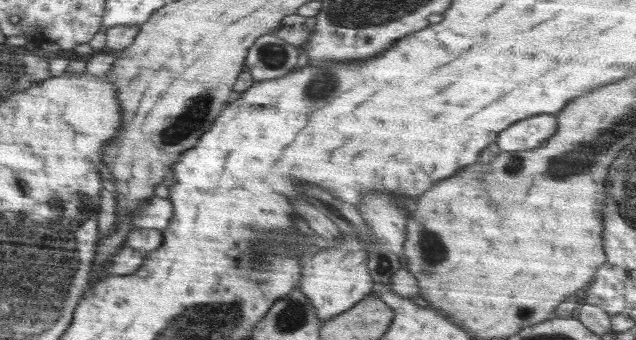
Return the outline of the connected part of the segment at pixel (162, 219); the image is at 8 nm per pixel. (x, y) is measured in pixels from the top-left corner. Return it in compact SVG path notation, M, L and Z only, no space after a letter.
M154 196L131 213L131 222L136 228L162 230L169 225L171 217L173 217L171 200Z

